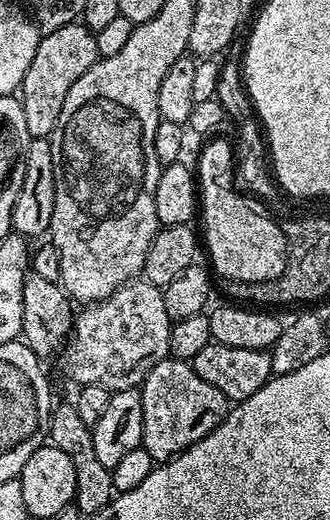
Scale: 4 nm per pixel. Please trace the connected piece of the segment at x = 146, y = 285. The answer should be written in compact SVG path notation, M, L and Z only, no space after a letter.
M132 280L123 286L118 286L108 298L100 302L84 305L83 310L74 315L71 333L61 351L63 370L75 381L76 387L100 386L112 392L117 390L134 390L143 385L145 376L165 357L171 354L169 336L172 321L169 312L165 312L163 291L152 282L146 280Z

